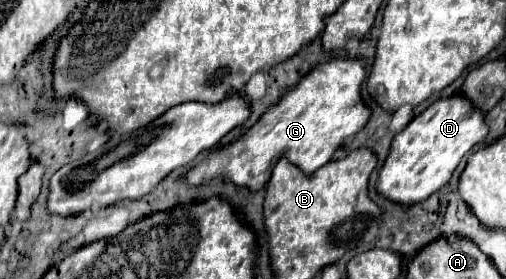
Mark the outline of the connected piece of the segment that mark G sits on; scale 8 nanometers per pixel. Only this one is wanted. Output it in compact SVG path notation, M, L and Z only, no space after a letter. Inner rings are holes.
M333 58L313 66L295 86L287 88L279 102L271 104L267 112L237 140L219 146L197 166L183 176L185 184L199 186L213 178L223 178L235 186L259 192L271 176L277 160L285 156L305 174L313 174L327 164L343 142L355 136L369 122L369 108L363 106L359 86L365 80L365 62L357 58Z

